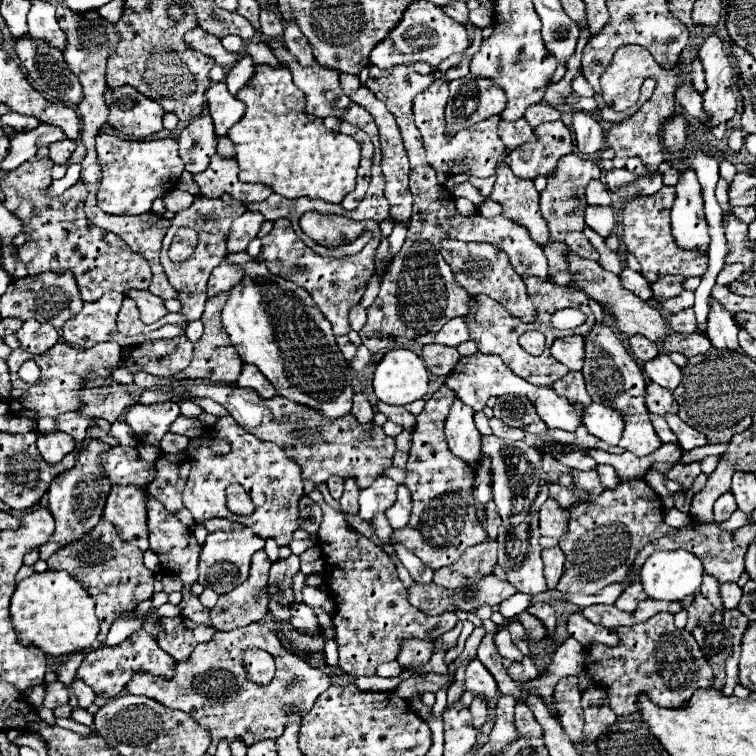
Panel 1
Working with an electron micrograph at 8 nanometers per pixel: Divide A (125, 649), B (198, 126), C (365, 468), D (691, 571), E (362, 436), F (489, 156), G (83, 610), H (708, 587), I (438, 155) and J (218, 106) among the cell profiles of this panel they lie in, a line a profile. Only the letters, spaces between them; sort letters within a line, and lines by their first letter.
A
B
C E
D
F I
G
H
J

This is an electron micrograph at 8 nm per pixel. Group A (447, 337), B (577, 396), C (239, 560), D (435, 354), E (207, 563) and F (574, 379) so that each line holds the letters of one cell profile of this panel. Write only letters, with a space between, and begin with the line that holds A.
A
B F
C E
D

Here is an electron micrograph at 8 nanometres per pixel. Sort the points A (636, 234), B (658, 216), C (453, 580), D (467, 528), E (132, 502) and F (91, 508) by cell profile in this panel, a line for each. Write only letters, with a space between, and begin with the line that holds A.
A B
C
D
E
F

